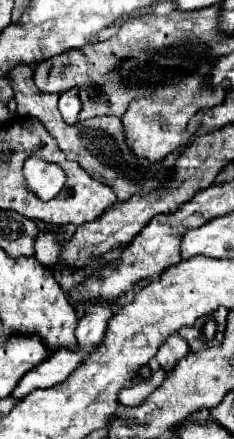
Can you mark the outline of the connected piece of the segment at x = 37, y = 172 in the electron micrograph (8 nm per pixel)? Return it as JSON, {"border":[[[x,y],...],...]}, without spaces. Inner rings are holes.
{"border":[[[29,158],[23,166],[23,174],[29,190],[33,190],[39,198],[53,198],[65,184],[63,170],[39,158]]]}

